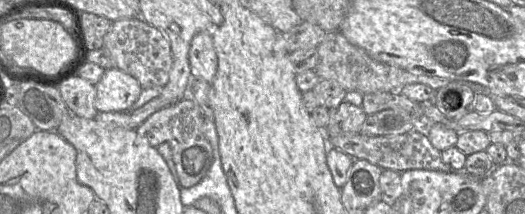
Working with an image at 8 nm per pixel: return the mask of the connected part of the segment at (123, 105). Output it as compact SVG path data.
M115 67L104 71L95 89L94 107L99 113L129 111L142 92L137 79Z

